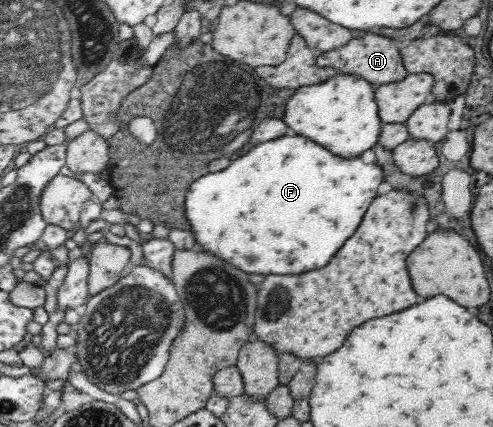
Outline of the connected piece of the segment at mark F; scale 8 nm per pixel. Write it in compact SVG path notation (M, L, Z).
M296 134L265 141L260 145L256 145L250 153L248 151L244 153L246 155L239 157L236 161L232 161L232 165L226 167L226 171L208 173L208 175L196 179L190 185L190 189L185 193L184 218L186 218L186 222L190 223L189 229L194 234L194 242L196 242L197 249L214 256L218 255L220 259L224 259L224 263L232 264L232 266L238 267L238 269L247 274L300 275L300 273L312 271L312 269L326 267L328 261L344 245L344 241L356 233L356 229L358 229L360 221L363 220L369 205L376 199L376 191L383 181L382 168L376 162L366 164L361 158L344 159L332 154L325 147L319 146L318 143Z

